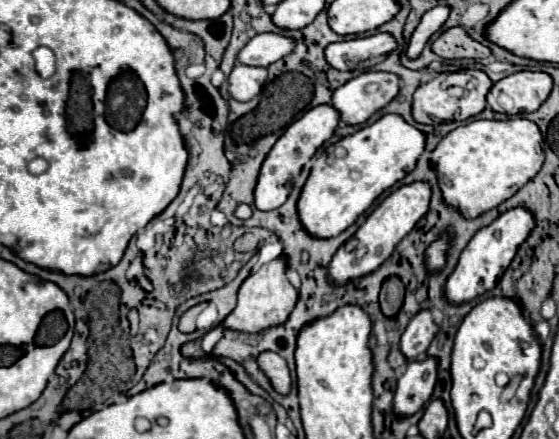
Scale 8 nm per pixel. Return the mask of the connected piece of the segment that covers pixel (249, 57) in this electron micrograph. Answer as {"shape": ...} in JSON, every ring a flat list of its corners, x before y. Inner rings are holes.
{"shape":[[260,33,252,37,236,55,236,61,240,65,252,65,252,67,268,67,274,61,286,57,286,53,292,53,294,41,290,37,274,35,274,33]]}

